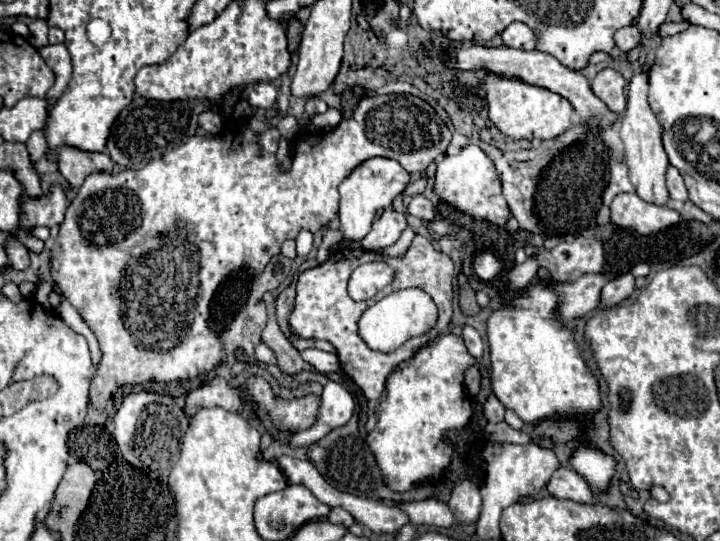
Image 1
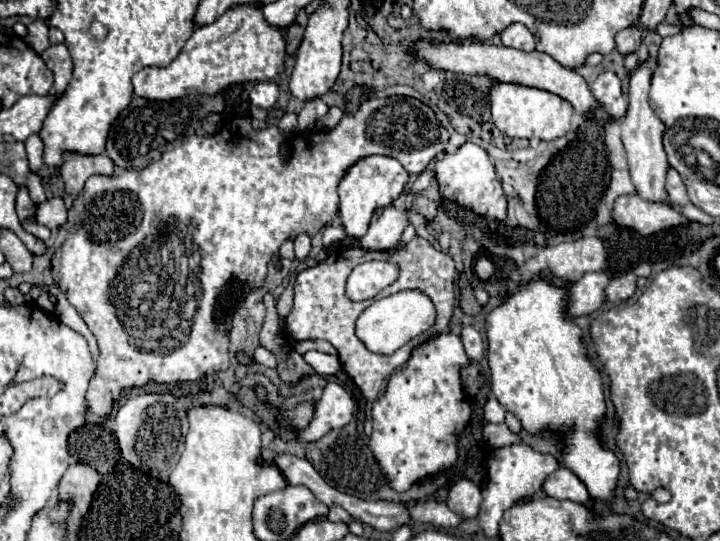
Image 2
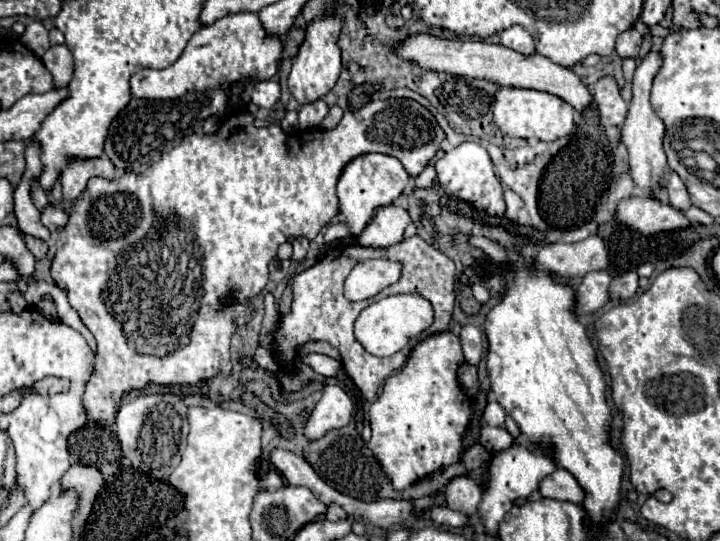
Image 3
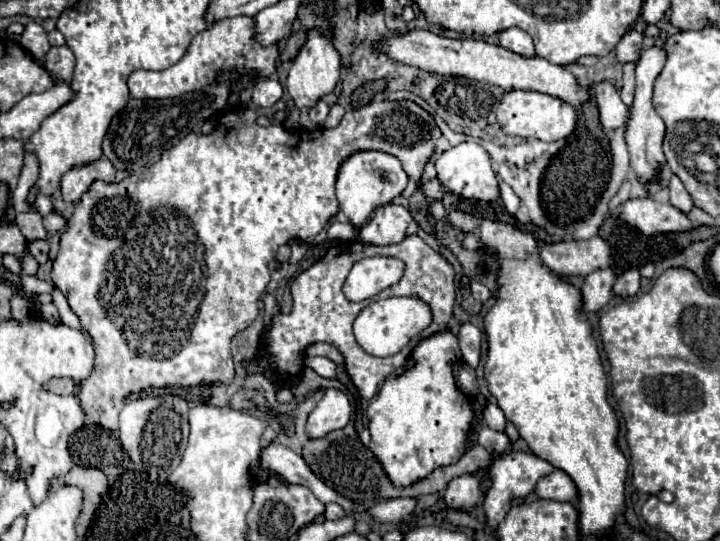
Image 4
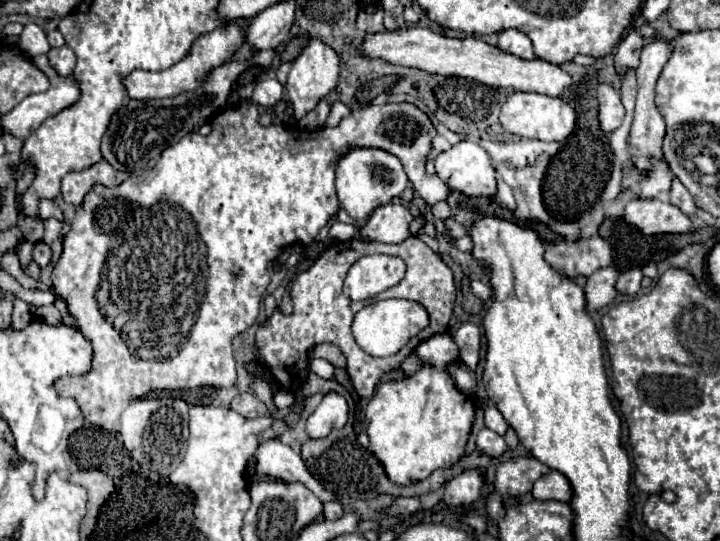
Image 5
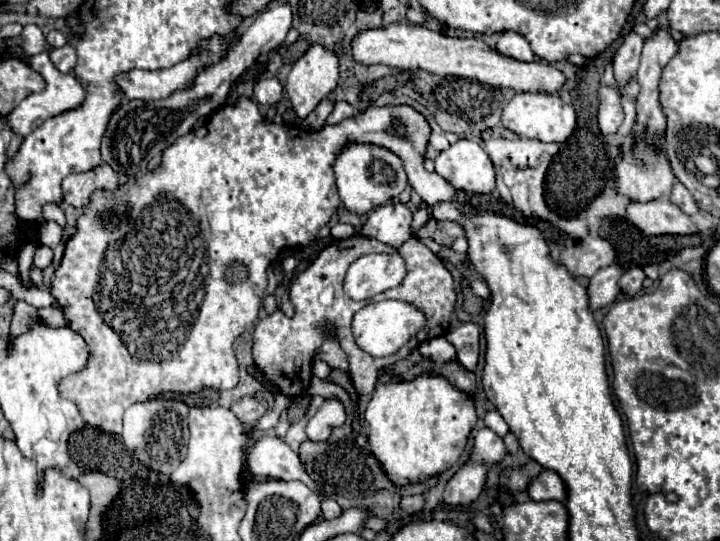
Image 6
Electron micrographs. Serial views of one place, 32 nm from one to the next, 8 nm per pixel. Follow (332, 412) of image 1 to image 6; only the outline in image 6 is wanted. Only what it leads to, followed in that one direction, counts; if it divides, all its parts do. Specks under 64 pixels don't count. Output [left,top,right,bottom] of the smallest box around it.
[306,400,346,442]

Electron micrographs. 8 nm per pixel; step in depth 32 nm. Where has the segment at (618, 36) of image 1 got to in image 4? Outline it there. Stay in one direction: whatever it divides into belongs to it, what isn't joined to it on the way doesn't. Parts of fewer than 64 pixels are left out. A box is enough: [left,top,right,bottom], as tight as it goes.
[616,30,642,64]

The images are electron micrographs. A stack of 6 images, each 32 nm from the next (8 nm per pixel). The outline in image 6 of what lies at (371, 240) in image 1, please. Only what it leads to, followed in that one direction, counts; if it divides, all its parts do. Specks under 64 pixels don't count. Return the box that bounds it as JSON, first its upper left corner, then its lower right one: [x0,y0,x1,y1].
[362,202,412,248]

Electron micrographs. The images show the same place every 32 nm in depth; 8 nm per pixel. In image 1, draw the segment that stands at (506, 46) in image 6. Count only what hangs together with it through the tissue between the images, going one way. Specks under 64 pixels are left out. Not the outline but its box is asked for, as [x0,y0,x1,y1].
[500,22,536,52]

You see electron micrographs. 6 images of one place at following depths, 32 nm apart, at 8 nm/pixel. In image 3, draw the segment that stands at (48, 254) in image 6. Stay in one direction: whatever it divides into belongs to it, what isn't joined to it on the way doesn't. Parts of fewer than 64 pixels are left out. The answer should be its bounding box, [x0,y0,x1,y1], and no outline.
[24,236,48,260]

